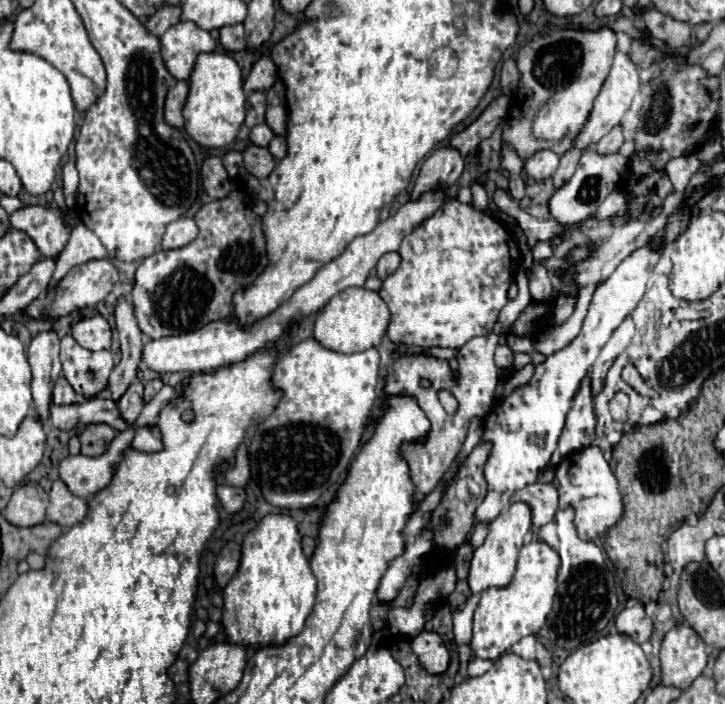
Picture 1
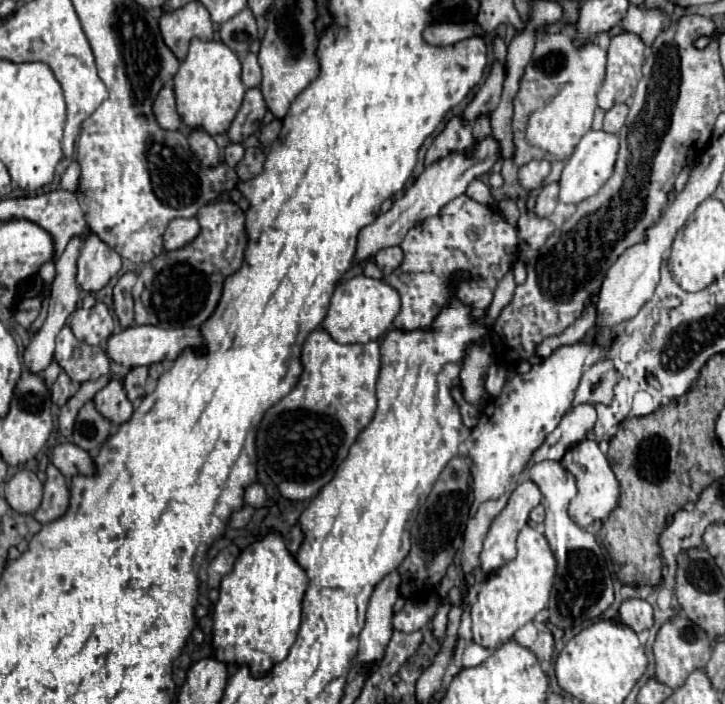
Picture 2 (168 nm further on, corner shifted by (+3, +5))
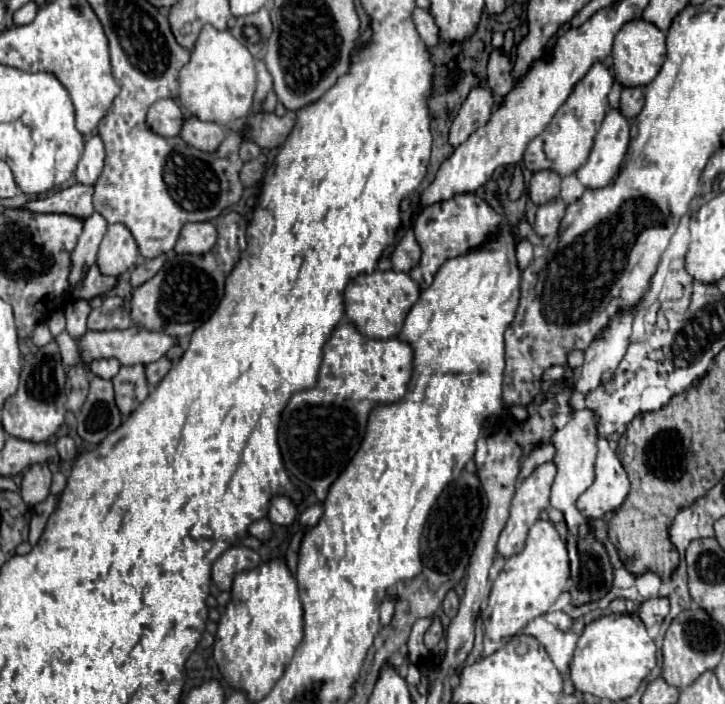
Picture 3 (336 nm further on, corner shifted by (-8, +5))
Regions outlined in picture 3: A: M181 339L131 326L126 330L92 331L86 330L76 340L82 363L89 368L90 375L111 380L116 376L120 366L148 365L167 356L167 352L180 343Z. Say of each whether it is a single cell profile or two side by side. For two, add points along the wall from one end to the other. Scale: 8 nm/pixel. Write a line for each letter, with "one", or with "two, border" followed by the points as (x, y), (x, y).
A: two, border (86, 365), (97, 358), (108, 357), (114, 357), (121, 365)

